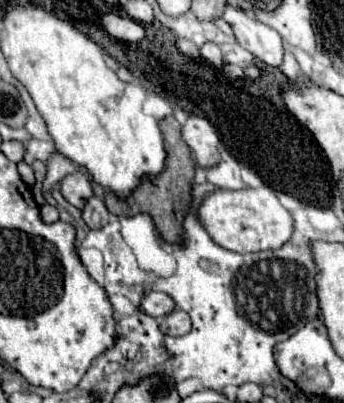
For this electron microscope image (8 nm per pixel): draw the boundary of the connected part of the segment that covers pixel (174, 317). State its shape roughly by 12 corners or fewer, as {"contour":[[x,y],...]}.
{"contour":[[175,309],[159,327],[165,335],[181,337],[191,331],[185,311]]}

